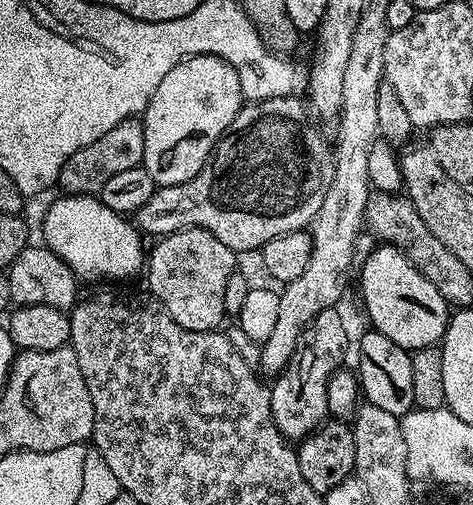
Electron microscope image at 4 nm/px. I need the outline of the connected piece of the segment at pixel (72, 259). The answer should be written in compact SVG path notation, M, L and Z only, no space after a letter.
M64 194L59 198L63 199L43 215L42 242L69 265L76 280L99 283L102 279L127 279L144 270L144 240L140 228L128 216L117 214L93 195Z

